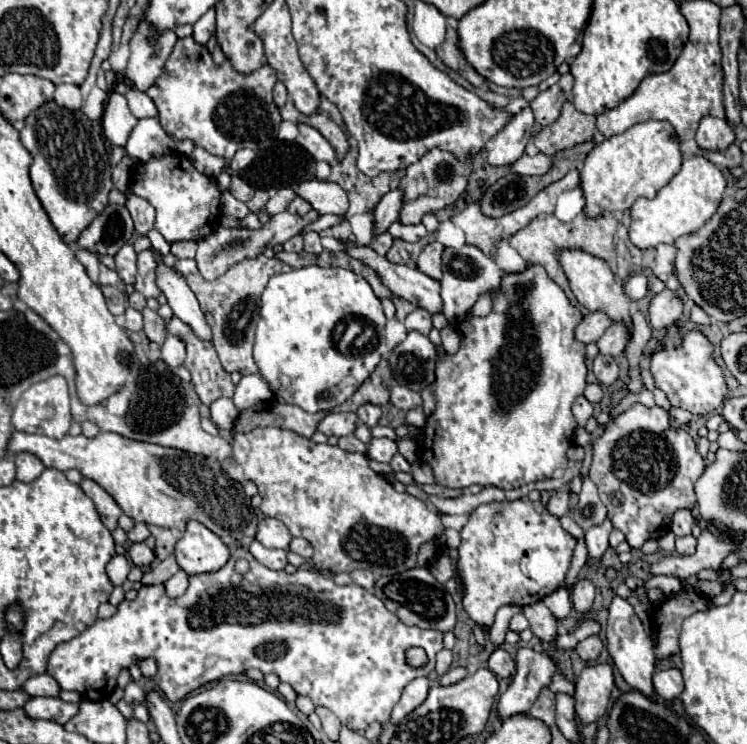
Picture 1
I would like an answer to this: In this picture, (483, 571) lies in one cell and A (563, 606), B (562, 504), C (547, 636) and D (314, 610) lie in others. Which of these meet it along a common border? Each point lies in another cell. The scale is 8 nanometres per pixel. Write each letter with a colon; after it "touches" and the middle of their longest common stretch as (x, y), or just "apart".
A: touches (552, 591)
B: touches (550, 514)
C: touches (532, 603)
D: apart

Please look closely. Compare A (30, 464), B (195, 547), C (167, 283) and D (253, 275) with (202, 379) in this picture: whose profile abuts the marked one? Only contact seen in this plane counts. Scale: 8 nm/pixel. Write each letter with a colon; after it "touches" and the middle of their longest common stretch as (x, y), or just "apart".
A: apart
B: apart
C: touches (191, 330)
D: touches (219, 359)

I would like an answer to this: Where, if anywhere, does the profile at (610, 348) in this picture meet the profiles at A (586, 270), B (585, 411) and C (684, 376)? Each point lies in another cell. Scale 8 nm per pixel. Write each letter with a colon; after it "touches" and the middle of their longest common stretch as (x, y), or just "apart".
A: touches (623, 324)
B: apart
C: apart

